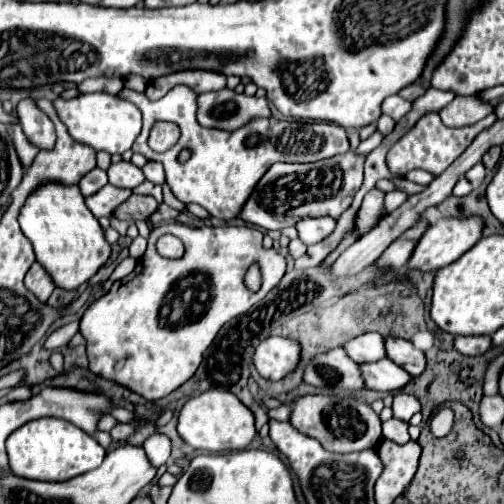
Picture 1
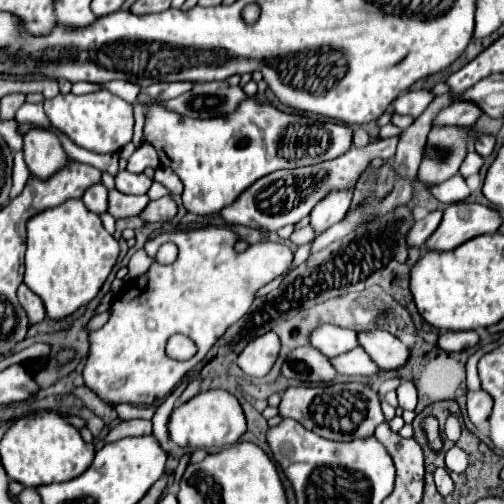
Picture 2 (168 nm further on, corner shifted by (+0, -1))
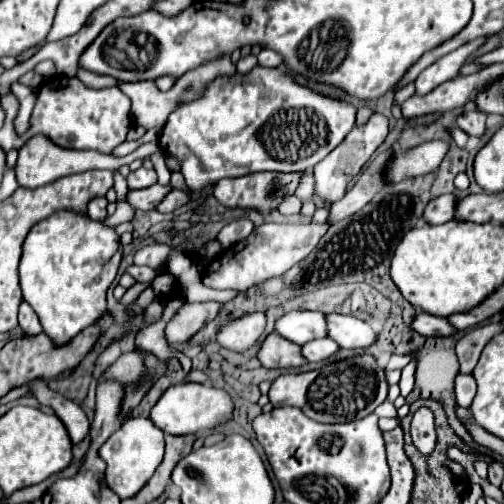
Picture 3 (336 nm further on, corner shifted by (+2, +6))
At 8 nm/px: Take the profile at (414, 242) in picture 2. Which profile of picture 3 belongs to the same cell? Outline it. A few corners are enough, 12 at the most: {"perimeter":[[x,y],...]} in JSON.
{"perimeter":[[442,194],[428,202],[424,220],[444,224],[454,218],[458,196]]}

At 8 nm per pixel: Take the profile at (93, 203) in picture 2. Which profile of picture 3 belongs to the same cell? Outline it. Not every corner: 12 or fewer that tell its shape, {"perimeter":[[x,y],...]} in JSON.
{"perimeter":[[106,198],[88,204],[88,216],[102,222],[106,218]]}

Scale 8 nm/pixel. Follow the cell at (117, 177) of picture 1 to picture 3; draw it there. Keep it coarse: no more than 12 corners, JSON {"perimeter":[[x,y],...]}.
{"perimeter":[[142,166],[136,172],[130,172],[128,186],[148,188],[158,182],[154,170]]}

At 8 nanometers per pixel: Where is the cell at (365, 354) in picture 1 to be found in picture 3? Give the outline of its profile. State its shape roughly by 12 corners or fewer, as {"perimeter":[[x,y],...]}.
{"perimeter":[[292,310],[274,332],[294,344],[326,336],[322,312]]}

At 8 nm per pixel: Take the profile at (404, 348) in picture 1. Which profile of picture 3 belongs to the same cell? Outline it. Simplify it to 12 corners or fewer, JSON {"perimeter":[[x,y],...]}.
{"perimeter":[[326,314],[340,348],[368,348],[376,332],[354,316]]}

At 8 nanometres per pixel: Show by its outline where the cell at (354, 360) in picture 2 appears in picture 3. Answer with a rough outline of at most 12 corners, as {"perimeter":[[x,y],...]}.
{"perimeter":[[330,338],[310,340],[302,346],[308,362],[320,362],[340,350]]}

